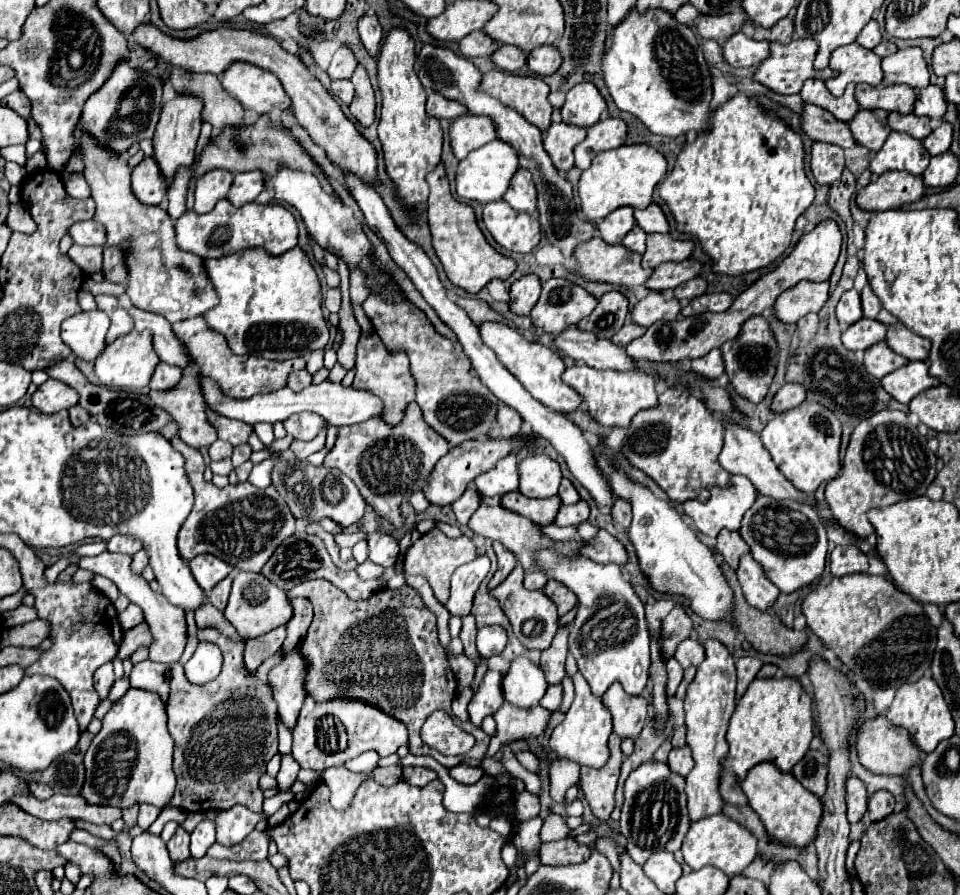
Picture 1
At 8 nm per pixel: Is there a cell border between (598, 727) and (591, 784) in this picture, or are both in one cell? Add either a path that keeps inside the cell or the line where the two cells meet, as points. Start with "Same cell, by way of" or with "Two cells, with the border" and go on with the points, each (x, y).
Two cells, with the border (581, 767), (589, 766), (589, 769), (600, 769), (606, 764), (609, 758), (608, 738), (613, 733)

